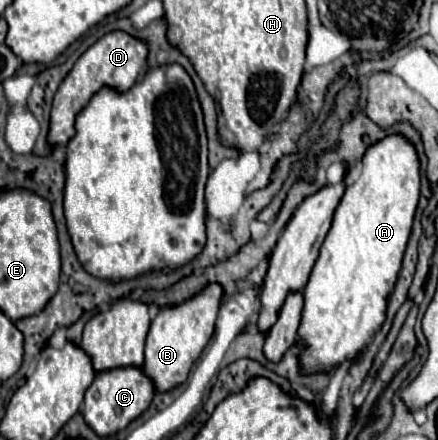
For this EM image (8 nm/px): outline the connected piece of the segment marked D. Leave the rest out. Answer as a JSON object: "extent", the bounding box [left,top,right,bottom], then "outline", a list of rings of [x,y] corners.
{"extent":[48,31,148,145],"outline":[[[112,31],[100,37],[94,45],[90,45],[80,59],[74,63],[72,71],[66,75],[62,85],[56,91],[56,99],[52,105],[52,119],[50,119],[50,133],[48,141],[52,145],[58,143],[68,143],[74,137],[74,119],[78,111],[90,101],[94,91],[98,91],[102,85],[110,85],[118,91],[130,89],[138,75],[140,69],[144,71],[148,65],[148,43],[140,37],[134,37],[126,31]]]}

